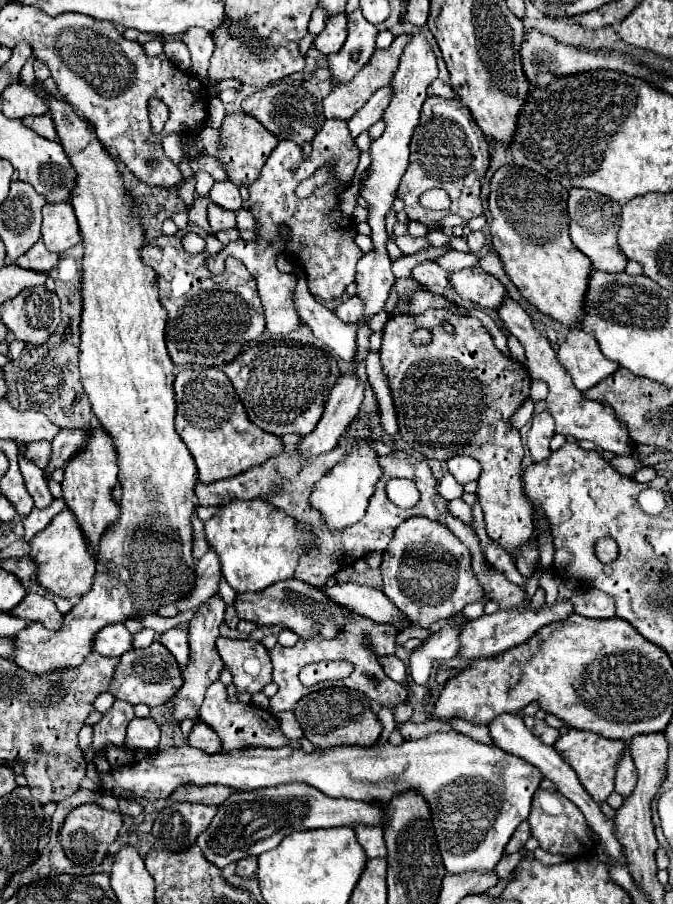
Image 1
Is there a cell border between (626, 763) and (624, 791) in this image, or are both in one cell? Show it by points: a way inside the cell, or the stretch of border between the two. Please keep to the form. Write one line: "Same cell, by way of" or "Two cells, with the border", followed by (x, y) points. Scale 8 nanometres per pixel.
Same cell, by way of (628, 777)

